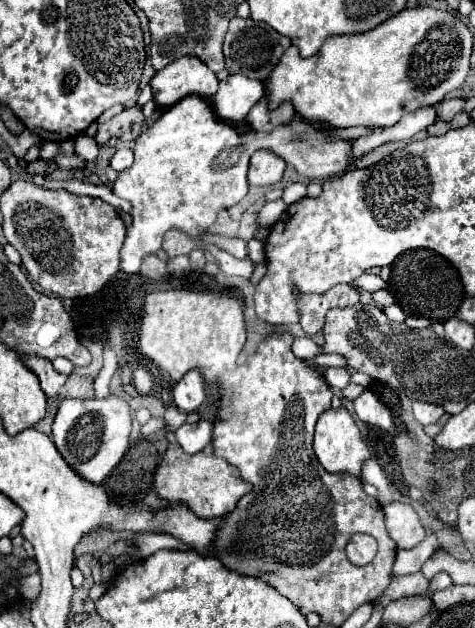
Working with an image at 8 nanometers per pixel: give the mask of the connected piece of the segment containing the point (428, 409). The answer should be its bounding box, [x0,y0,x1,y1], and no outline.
[413,403,443,425]

